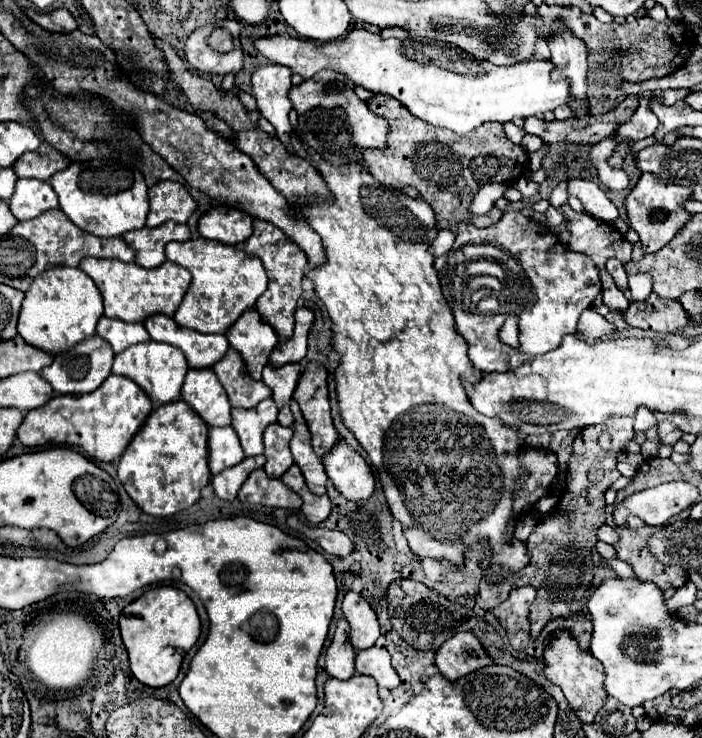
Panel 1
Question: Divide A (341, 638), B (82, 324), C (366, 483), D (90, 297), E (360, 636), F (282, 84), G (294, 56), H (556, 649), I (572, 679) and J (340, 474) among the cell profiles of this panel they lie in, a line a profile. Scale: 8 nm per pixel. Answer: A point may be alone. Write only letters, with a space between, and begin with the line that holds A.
A
B D
C J
E
F
G
H I

